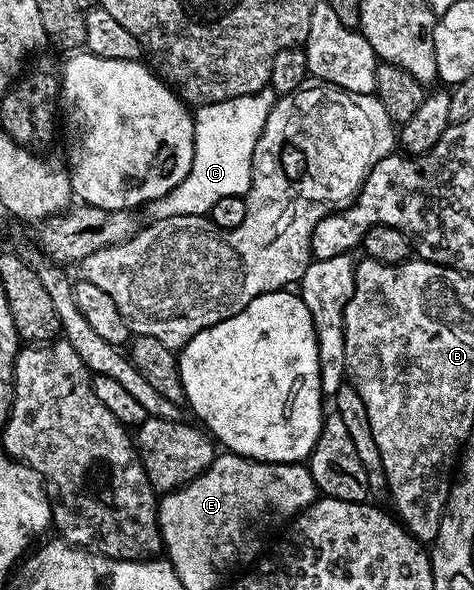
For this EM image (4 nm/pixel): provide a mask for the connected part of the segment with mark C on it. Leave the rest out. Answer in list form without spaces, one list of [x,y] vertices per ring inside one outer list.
[[[272,88],[251,95],[200,104],[193,113],[193,157],[187,177],[161,198],[146,204],[148,220],[166,220],[177,216],[206,216],[217,200],[229,196],[246,196],[252,187],[255,145],[263,125],[276,103]]]

